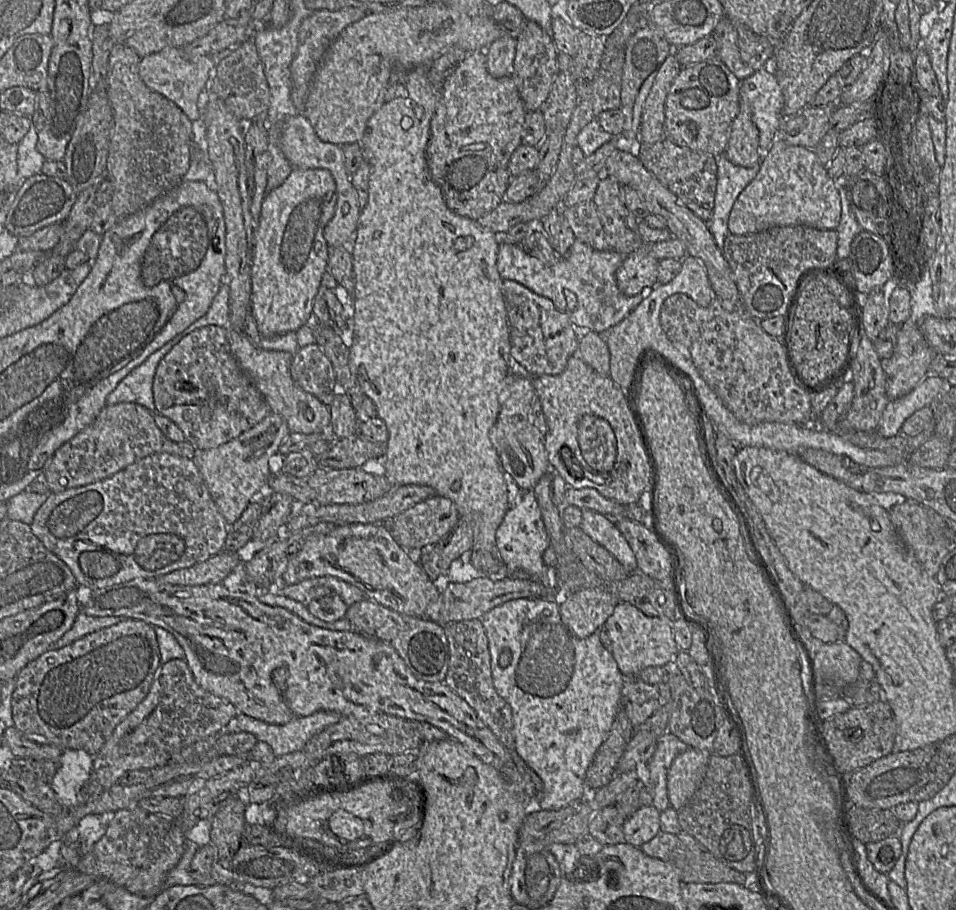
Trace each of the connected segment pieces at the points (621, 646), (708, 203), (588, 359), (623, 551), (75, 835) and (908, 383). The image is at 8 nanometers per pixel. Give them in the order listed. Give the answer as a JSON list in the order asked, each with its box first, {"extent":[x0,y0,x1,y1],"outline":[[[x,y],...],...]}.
[{"extent":[605,602,679,678],"outline":[[[619,602],[606,620],[605,629],[612,642],[611,654],[625,678],[637,677],[647,667],[663,667],[675,662],[679,652],[673,633],[673,621],[667,618],[649,617],[626,602]]]},{"extent":[637,138,717,221],"outline":[[[668,138],[654,144],[640,144],[637,157],[664,186],[703,221],[711,218],[717,184],[716,157],[680,147]]]},{"extent":[578,330,610,376],"outline":[[[590,330],[579,341],[578,354],[597,373],[609,376],[610,353],[602,334]]]},{"extent":[578,509,637,574],"outline":[[[581,509],[581,512],[582,520],[578,527],[611,553],[629,574],[633,573],[637,569],[635,555],[614,520],[590,509]]]},{"extent":[66,811,115,854],"outline":[[[108,811],[84,816],[66,835],[77,845],[80,854],[90,851],[106,833],[115,812]]]},{"extent":[881,318,937,401],"outline":[[[908,318],[899,325],[893,354],[881,360],[889,401],[905,396],[920,384],[937,354],[915,322]]]}]

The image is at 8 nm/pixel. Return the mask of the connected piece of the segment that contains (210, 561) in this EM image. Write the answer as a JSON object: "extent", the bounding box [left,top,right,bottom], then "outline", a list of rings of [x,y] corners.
{"extent":[148,550,241,585],"outline":[[[222,550],[216,555],[206,559],[205,561],[199,562],[193,566],[182,568],[170,572],[168,574],[159,576],[158,578],[148,578],[156,579],[158,582],[163,584],[171,585],[204,585],[204,584],[217,584],[221,583],[227,575],[239,564],[241,561],[241,554],[239,552],[231,552]]]}

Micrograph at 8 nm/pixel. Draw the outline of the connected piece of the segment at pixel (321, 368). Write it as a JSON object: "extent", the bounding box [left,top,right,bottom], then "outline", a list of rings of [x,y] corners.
{"extent":[290,343,338,406],"outline":[[[317,343],[299,347],[293,354],[290,372],[306,392],[330,406],[338,392],[333,365]]]}

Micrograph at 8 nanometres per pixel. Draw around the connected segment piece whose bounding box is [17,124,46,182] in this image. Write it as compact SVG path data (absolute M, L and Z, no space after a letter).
M32 124L30 130L17 144L18 175L21 182L40 174L46 158L37 150L37 130Z

